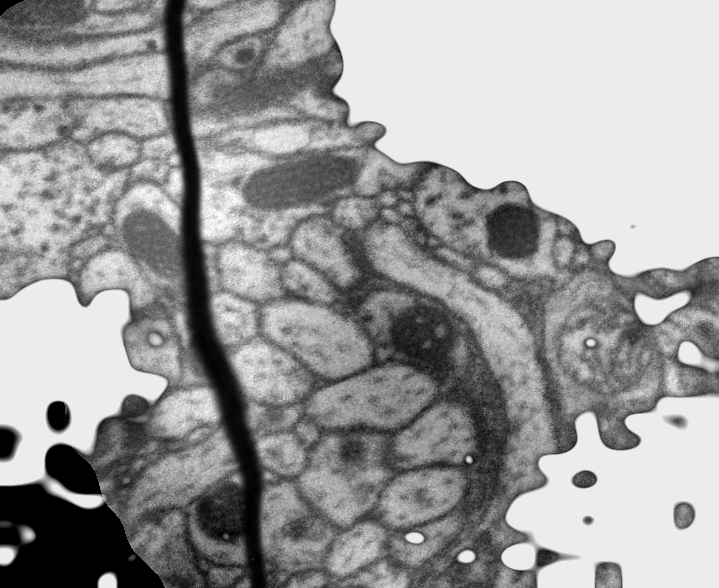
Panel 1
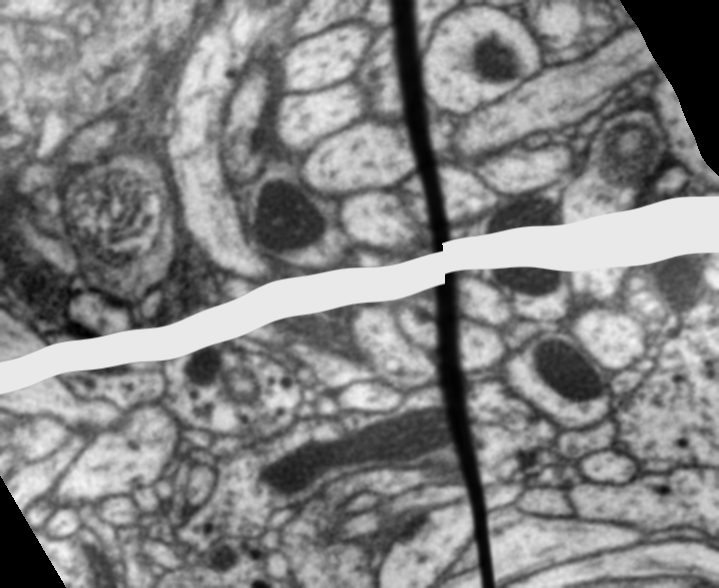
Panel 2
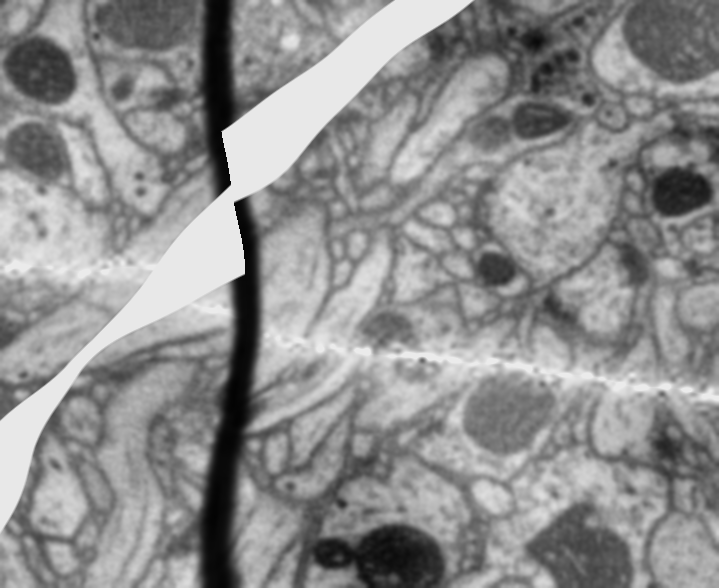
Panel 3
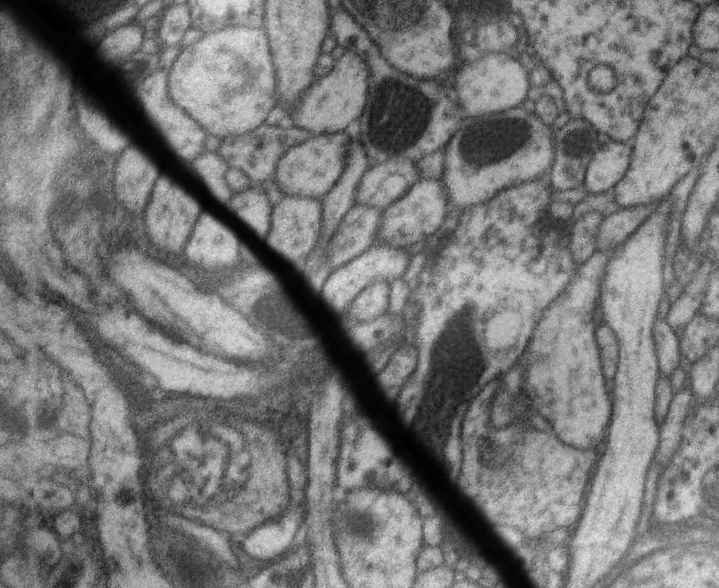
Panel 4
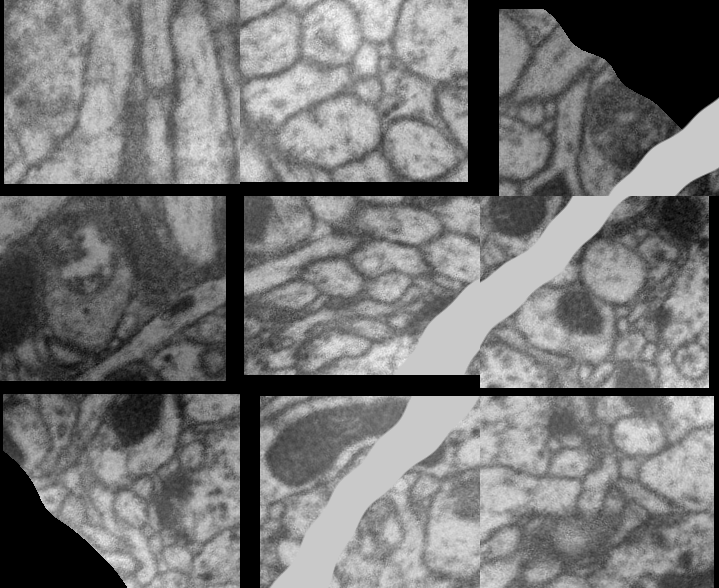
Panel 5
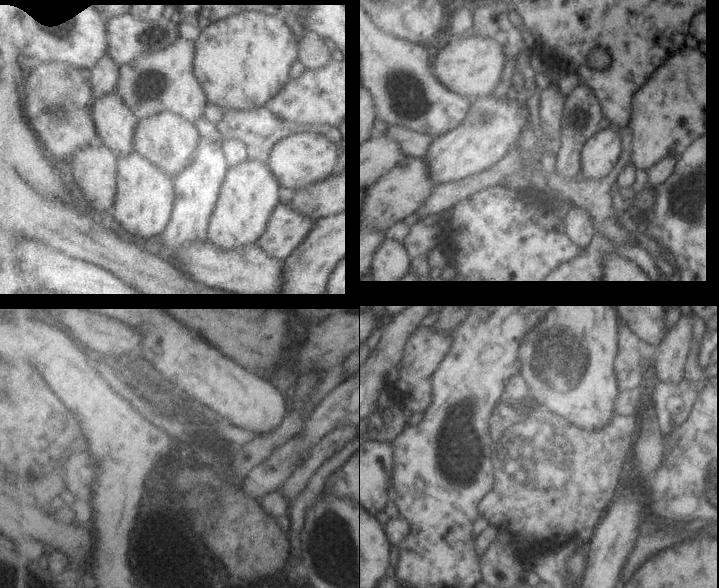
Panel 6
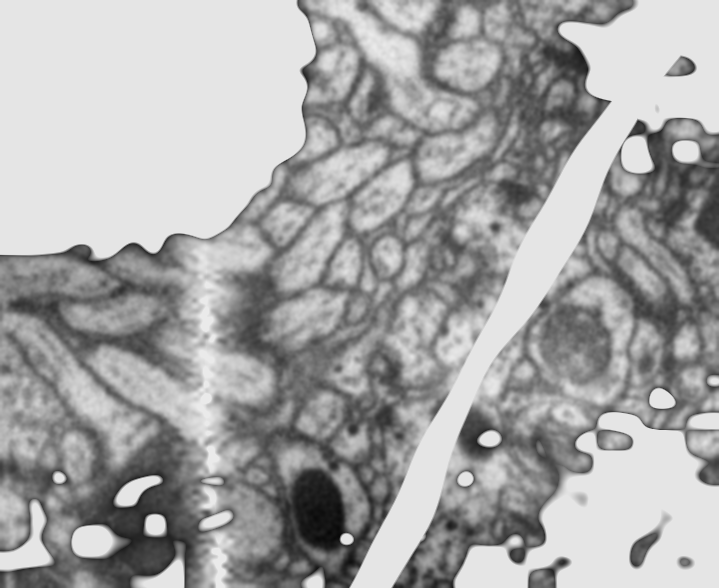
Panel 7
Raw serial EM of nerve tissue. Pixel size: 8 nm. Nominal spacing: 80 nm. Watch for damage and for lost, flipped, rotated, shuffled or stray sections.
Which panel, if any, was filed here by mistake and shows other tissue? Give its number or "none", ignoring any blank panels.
3

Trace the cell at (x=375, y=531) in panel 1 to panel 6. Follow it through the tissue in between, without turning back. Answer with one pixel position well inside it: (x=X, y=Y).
(x=116, y=122)

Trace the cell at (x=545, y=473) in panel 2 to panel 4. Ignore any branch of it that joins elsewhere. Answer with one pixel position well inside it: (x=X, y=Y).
(x=584, y=233)

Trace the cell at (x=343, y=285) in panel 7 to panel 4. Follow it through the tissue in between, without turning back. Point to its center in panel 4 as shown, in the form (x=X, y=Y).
(x=382, y=262)

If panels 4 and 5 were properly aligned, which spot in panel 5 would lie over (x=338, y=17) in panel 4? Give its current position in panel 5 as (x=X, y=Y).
(x=578, y=99)

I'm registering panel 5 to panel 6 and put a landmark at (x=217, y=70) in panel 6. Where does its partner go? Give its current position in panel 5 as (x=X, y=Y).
(x=425, y=17)

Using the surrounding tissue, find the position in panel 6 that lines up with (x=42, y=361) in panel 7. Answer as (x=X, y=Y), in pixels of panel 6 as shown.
(x=65, y=380)

